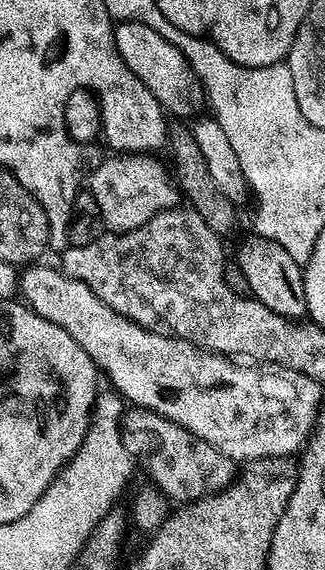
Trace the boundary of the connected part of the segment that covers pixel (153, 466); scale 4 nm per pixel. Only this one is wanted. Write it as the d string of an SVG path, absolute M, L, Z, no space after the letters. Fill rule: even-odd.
M125 410L124 419L120 422L120 432L122 433L122 442L138 464L139 470L141 467L153 479L149 480L156 489L160 490L173 504L183 505L192 503L196 499L205 499L207 495L216 495L218 492L226 490L238 474L238 467L233 459L226 457L218 449L214 449L214 445L194 437L194 433L182 429L174 421L170 421L153 411Z

